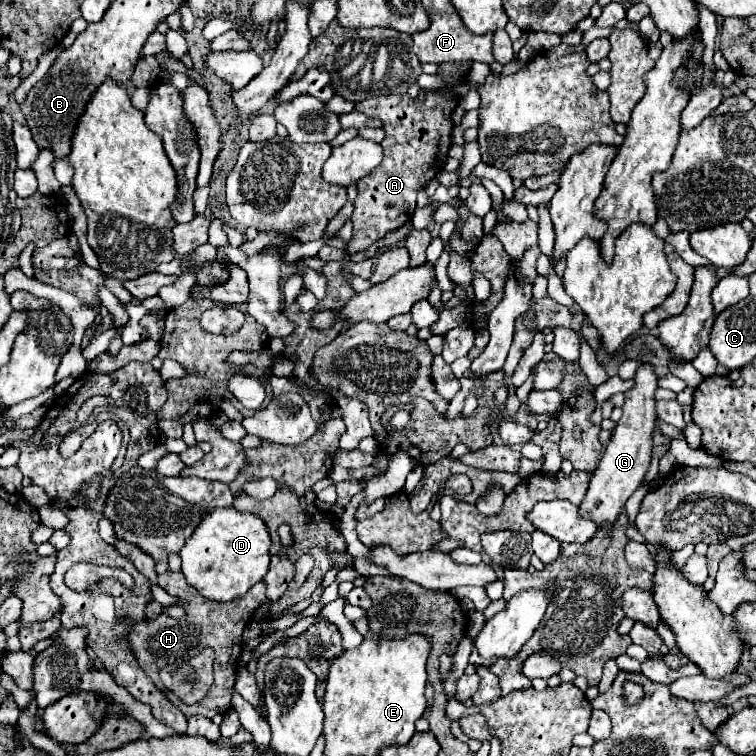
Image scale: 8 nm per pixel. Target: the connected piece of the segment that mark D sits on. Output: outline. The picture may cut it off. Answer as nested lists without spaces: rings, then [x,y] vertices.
[[[234,507],[214,509],[202,517],[196,531],[180,549],[182,573],[188,585],[192,585],[202,597],[212,601],[232,601],[262,581],[268,571],[270,543],[270,533],[260,517],[240,513]]]

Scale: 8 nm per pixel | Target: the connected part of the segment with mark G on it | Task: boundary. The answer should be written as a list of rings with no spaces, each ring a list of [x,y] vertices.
[[[648,363],[642,365],[638,369],[634,381],[636,381],[636,385],[626,393],[626,403],[622,407],[624,415],[616,423],[616,429],[612,431],[612,439],[590,481],[586,499],[584,499],[584,503],[580,503],[580,515],[596,521],[598,527],[606,525],[608,529],[612,529],[612,523],[616,521],[618,513],[624,509],[624,503],[628,501],[628,497],[640,487],[640,483],[648,471],[648,465],[650,465],[652,433],[656,429],[654,391],[658,387],[652,365],[648,365]]]

